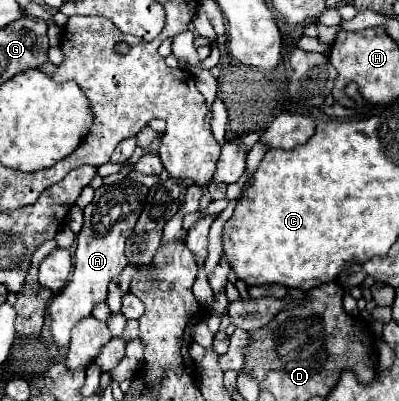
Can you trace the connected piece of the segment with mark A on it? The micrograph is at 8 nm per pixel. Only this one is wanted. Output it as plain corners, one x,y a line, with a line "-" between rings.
128,178
120,180
118,184
112,184
112,186
102,186
94,192
94,198
92,202
84,208
84,226
78,234
78,246
76,246
76,254
74,254
74,270
72,270
72,276
66,284
64,290
60,290
52,302
50,302
50,334
52,334
52,340
58,348
68,348
70,344
70,332
72,328
82,320
82,318
88,318
94,310
96,304
100,302
106,302
106,296
108,296
108,284
112,282
112,278
116,274
120,274
126,266
128,266
128,258
124,254
124,244
126,244
126,238
132,234
134,230
134,224
140,216
140,210
144,208
144,198
148,194
148,188
142,186
142,184
136,184
136,182
130,182

